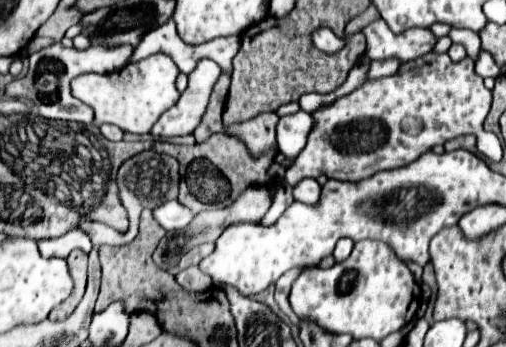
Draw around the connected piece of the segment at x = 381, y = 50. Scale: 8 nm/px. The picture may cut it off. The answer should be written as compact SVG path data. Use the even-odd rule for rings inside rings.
M383 19L373 21L363 29L367 37L367 57L373 61L399 59L401 63L413 61L419 55L431 53L437 37L429 29L407 29L401 35L395 35Z

